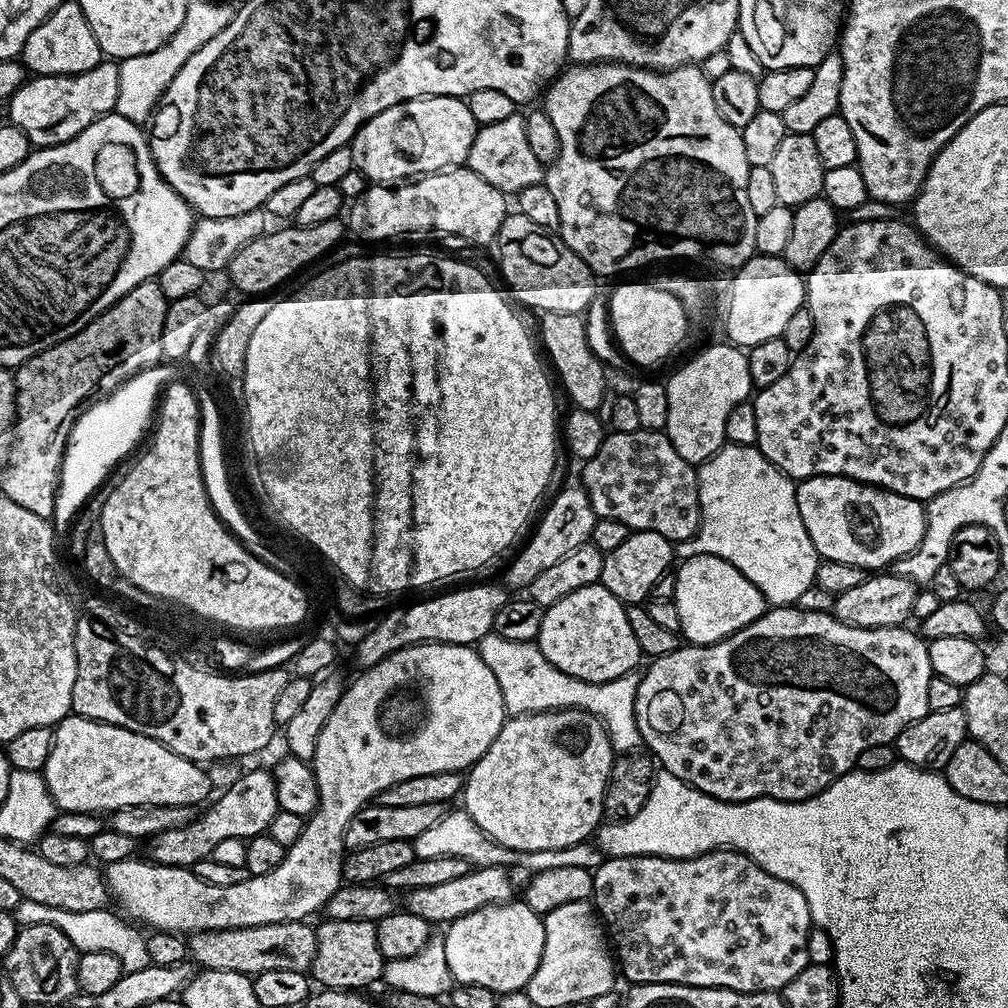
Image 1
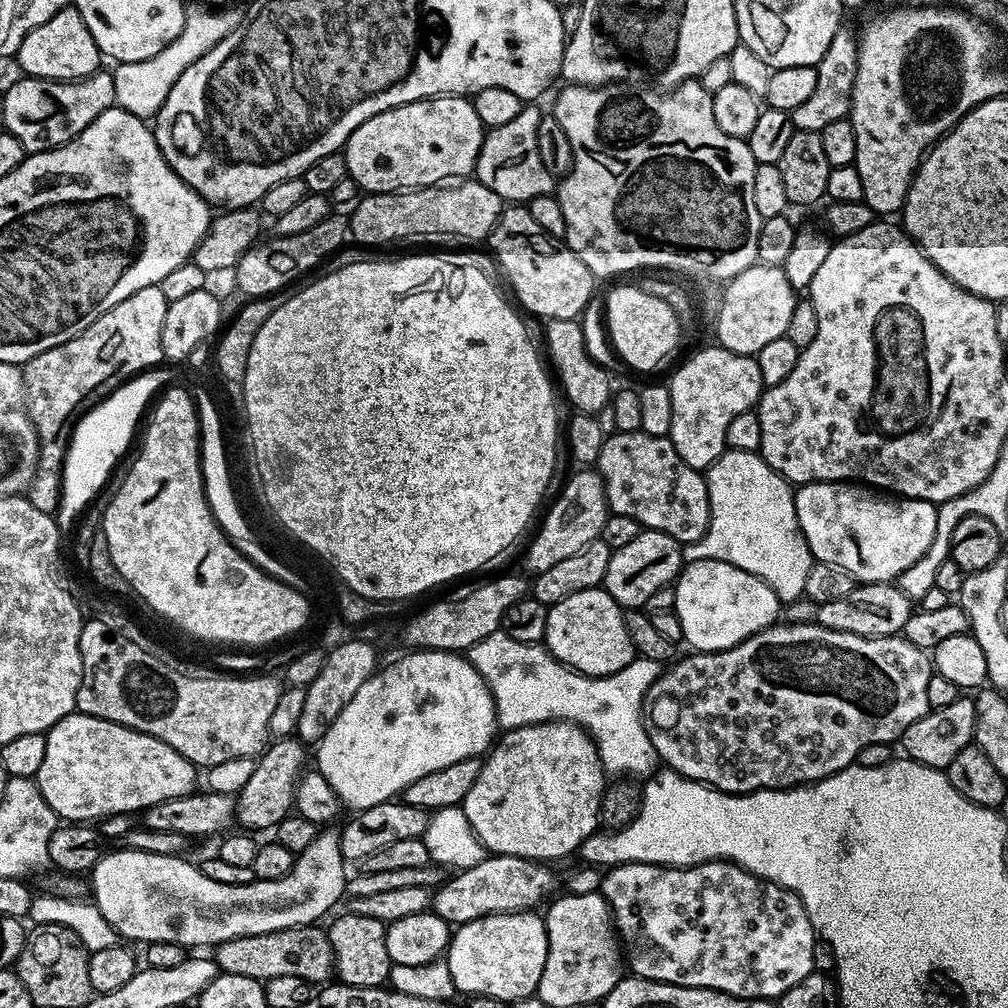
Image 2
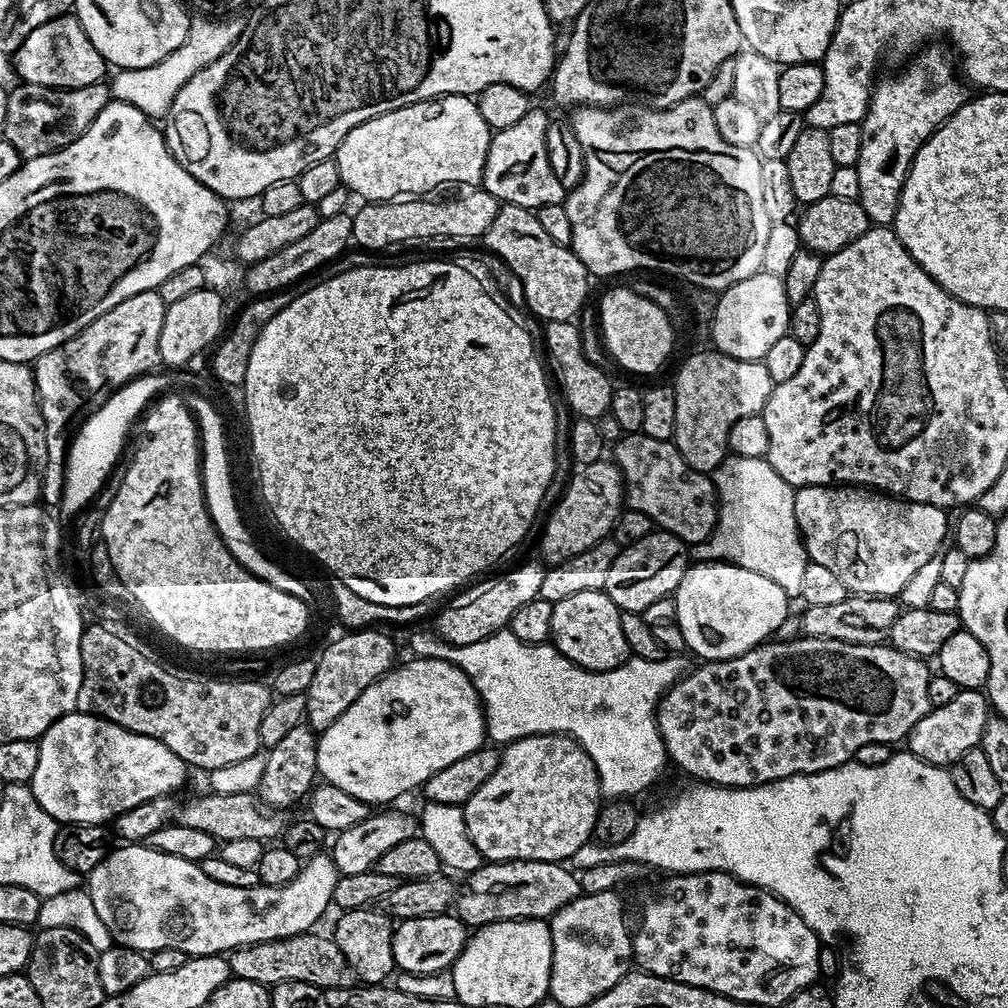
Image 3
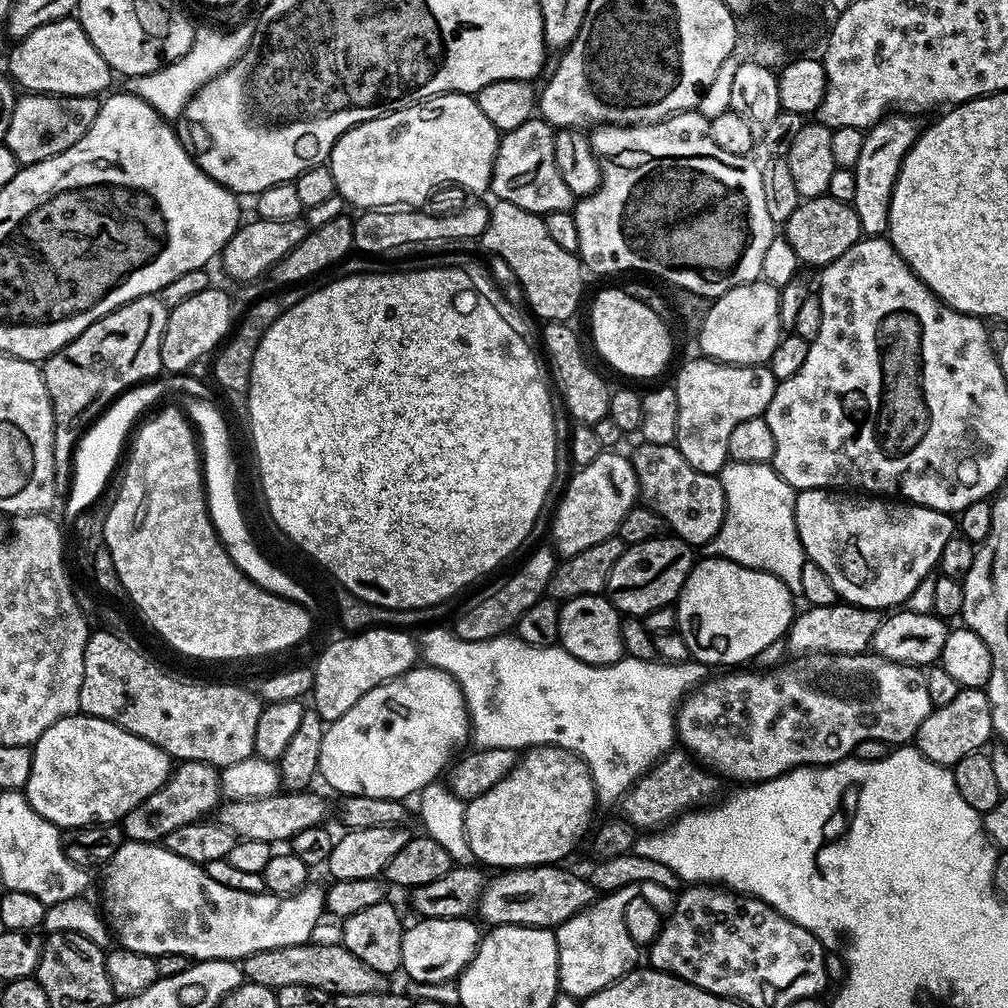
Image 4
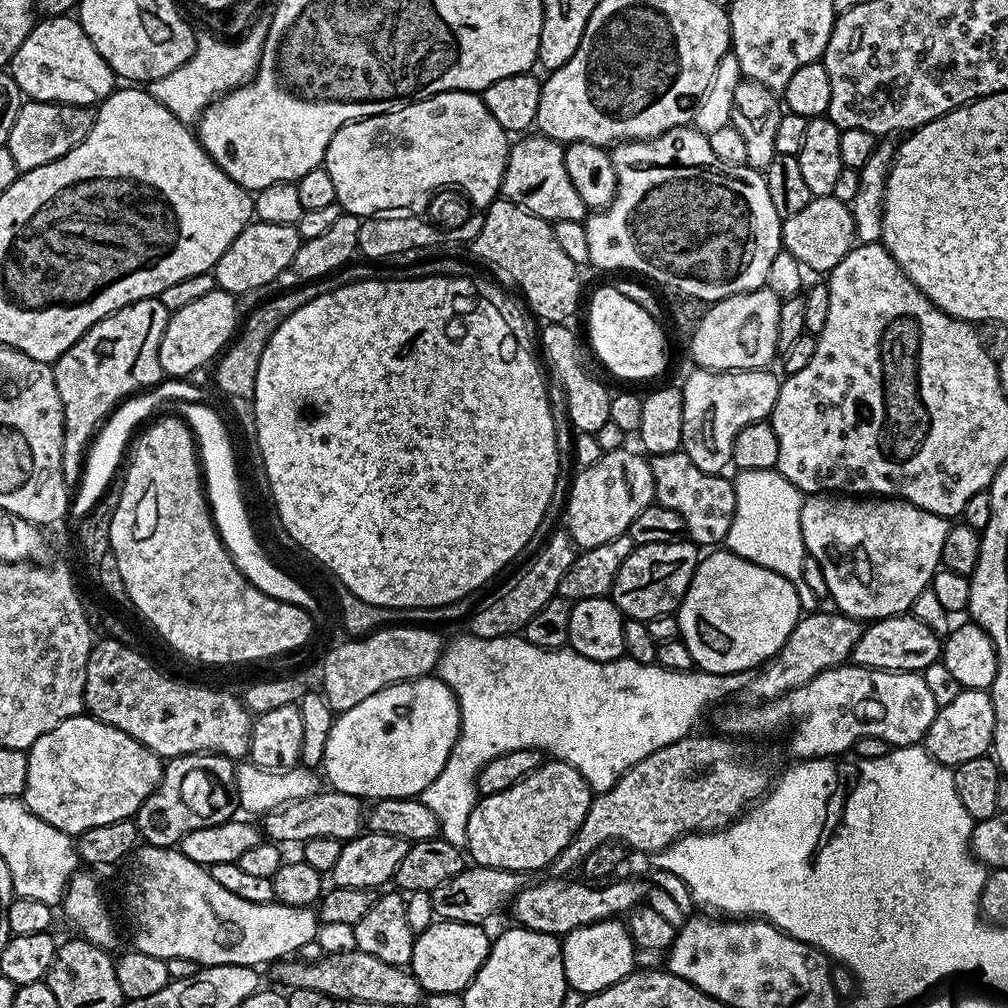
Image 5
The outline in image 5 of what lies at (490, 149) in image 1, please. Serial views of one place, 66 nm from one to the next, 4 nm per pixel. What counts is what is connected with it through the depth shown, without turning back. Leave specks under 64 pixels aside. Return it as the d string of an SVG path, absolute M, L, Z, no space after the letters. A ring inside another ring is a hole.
M524 134L517 140L520 141L517 144L515 141L508 149L508 161L500 187L503 199L549 222L584 220L584 203L582 198L578 198L578 190L574 190L574 182L570 182L570 174L566 174L565 145L539 134Z

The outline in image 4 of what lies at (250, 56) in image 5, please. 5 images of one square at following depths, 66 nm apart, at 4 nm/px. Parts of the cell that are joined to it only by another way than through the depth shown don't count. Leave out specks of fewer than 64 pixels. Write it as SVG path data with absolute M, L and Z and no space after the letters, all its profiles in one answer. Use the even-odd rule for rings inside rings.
M237 24L227 30L229 32L219 32L216 28L197 27L192 37L190 50L186 50L186 54L182 54L182 58L164 65L156 72L127 77L127 91L142 98L150 106L154 106L154 110L158 110L158 114L165 120L179 121L183 117L192 95L231 67L232 63L252 45L253 26Z

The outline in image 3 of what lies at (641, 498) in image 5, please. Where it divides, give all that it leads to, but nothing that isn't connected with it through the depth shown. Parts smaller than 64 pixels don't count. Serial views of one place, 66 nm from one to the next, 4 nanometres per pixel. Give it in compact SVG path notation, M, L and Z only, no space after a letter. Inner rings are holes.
M608 458L581 464L571 473L568 487L552 513L543 521L544 533L540 536L539 559L551 566L590 550L594 542L609 539L611 530L620 516L624 503L624 479L618 466Z

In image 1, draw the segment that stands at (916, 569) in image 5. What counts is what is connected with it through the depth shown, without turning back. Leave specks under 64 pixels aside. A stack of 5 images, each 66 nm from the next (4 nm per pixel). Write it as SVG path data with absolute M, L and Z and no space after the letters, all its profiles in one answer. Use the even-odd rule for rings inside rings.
M811 476L796 484L796 497L798 514L802 514L802 522L806 522L810 542L814 542L816 553L824 560L884 570L895 560L910 555L922 542L926 530L926 508L921 501L897 492L887 492L875 484L862 484L849 476Z

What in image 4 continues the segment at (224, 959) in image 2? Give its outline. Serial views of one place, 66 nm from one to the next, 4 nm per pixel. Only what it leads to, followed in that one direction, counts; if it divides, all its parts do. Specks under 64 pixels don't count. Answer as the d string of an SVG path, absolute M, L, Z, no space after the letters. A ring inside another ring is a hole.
M316 943L282 946L278 950L262 950L258 954L250 954L242 961L244 975L259 986L273 989L282 986L318 986L318 990L326 990L333 996L353 996L385 991L385 973L370 970L370 966L354 958L354 954L350 954L350 950L346 950L343 943Z

